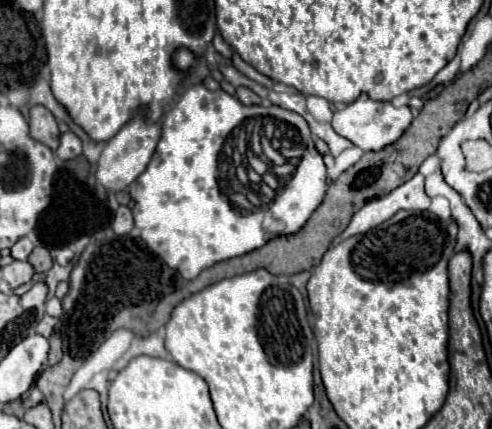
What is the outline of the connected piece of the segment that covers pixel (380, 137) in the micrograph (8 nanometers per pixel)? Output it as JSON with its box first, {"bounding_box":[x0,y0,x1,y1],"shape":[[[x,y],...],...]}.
{"bounding_box":[332,93,414,151],"shape":[[[362,93],[354,103],[336,109],[332,127],[338,135],[350,139],[354,145],[358,145],[364,151],[380,151],[386,145],[394,143],[406,131],[406,127],[410,125],[412,119],[414,117],[412,117],[412,111],[408,105],[394,107],[390,101],[374,101],[366,93]]]}

